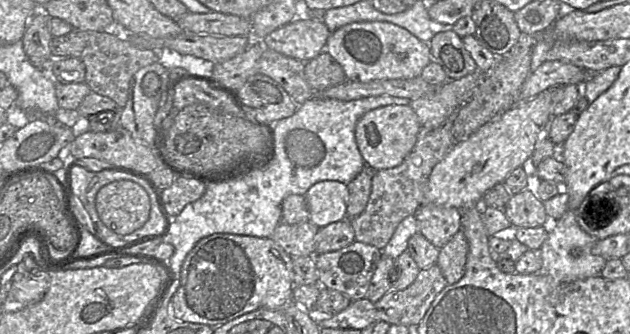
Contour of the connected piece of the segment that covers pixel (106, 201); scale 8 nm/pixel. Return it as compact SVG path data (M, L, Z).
M116 180L97 192L95 208L103 224L119 235L129 235L149 219L150 197L143 187L130 180Z

